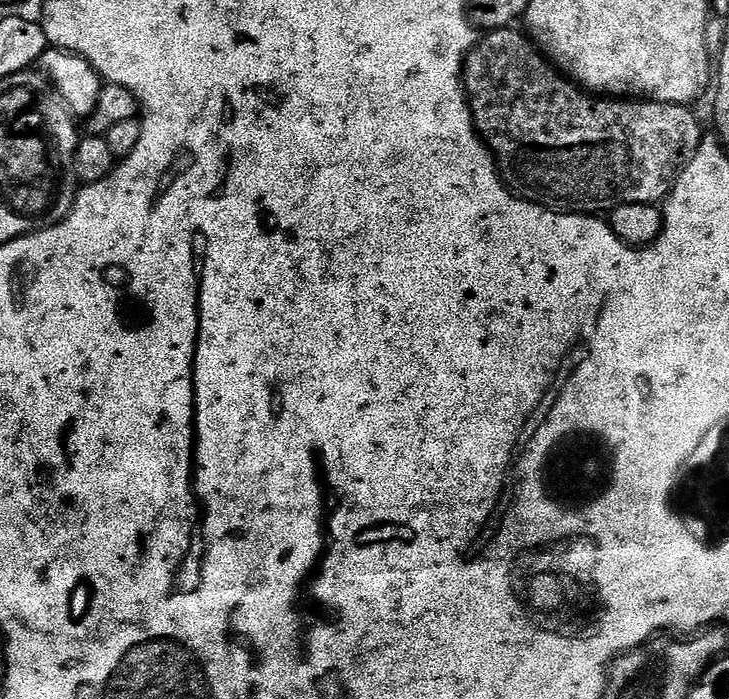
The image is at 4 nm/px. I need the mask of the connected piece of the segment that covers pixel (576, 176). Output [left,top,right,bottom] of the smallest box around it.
[462,27,702,214]

